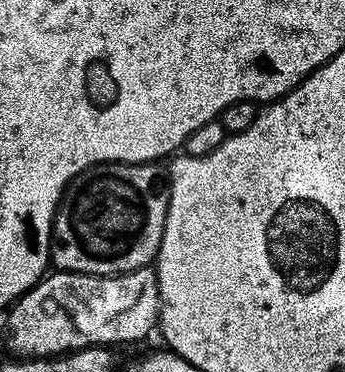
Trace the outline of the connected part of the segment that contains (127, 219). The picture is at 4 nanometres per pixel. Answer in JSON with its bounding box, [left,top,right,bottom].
[52,163,170,275]

